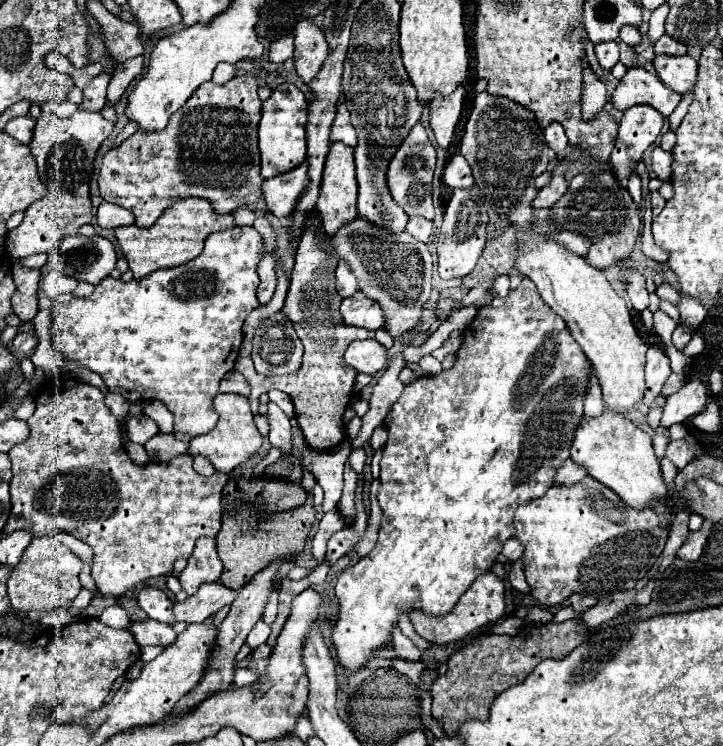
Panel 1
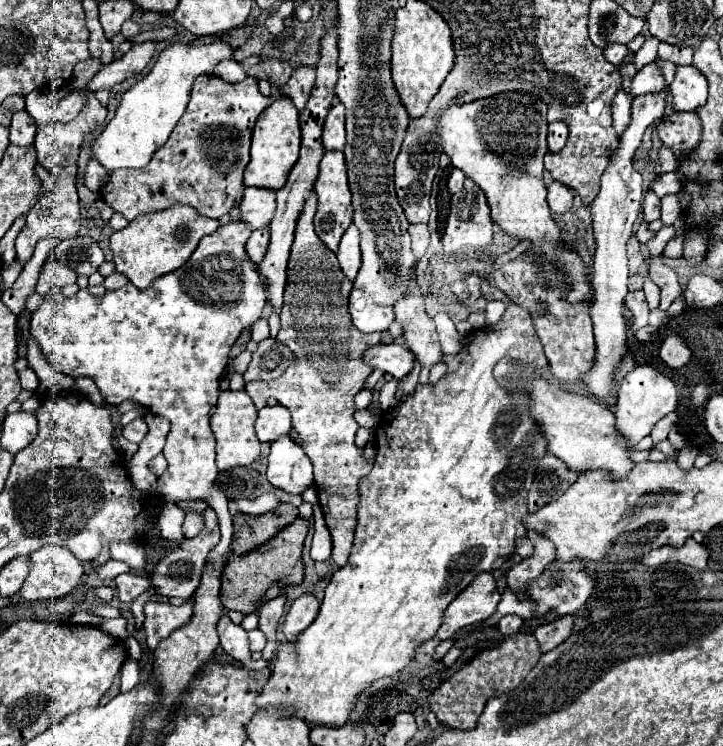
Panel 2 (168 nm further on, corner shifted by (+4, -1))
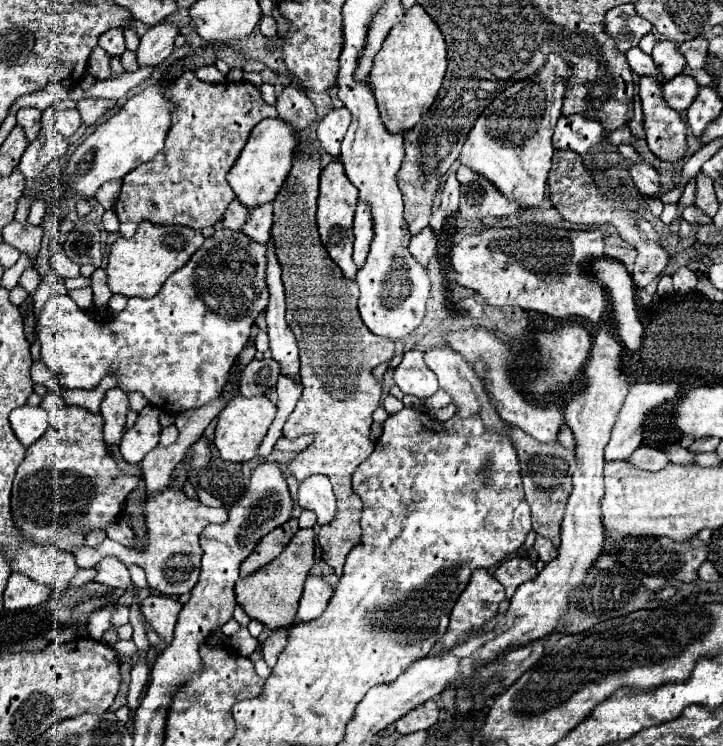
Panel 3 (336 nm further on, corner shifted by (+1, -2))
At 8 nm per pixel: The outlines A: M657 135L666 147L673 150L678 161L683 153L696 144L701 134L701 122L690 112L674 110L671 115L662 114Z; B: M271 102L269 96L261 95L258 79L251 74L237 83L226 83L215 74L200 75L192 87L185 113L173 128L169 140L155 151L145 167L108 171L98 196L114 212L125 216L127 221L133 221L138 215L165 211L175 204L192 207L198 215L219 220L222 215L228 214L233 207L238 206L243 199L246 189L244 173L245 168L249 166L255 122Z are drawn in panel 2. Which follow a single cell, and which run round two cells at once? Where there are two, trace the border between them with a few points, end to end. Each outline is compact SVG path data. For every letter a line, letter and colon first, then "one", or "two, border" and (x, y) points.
A: one
B: one

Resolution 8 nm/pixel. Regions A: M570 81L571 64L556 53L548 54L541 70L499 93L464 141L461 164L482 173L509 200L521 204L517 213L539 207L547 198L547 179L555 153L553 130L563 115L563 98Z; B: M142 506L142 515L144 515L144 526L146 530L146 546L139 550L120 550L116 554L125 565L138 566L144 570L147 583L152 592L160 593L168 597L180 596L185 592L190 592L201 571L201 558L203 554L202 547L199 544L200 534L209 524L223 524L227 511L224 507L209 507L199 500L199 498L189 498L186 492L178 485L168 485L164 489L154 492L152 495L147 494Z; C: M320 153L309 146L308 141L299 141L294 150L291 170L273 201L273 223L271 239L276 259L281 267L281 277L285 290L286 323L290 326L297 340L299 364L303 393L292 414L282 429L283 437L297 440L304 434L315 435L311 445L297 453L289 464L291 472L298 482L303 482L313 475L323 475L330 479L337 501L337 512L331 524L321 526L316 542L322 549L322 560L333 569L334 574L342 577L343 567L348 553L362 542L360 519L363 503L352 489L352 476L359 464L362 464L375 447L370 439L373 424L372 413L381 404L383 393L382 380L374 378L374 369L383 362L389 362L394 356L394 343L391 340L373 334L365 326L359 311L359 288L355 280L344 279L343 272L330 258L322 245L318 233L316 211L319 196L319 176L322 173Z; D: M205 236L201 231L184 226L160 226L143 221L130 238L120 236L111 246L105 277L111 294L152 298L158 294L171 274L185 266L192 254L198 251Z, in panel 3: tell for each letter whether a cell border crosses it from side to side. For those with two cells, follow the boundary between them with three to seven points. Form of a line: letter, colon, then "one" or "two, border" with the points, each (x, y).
A: one
B: one
C: one
D: one

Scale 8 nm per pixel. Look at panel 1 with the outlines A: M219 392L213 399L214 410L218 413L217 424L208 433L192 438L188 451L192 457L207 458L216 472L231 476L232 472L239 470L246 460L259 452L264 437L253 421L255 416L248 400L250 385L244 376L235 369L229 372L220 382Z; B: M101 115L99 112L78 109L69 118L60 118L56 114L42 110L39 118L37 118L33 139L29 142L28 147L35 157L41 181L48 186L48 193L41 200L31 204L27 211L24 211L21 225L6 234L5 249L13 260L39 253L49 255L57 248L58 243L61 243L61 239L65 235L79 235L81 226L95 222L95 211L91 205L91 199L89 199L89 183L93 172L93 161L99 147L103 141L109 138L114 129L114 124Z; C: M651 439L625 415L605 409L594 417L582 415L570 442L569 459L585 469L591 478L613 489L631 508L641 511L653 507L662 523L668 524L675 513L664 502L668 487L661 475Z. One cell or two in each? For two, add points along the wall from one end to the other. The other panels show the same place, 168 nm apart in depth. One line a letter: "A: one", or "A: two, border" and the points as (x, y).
A: two, border (220, 393), (240, 393), (247, 397)
B: one
C: one

